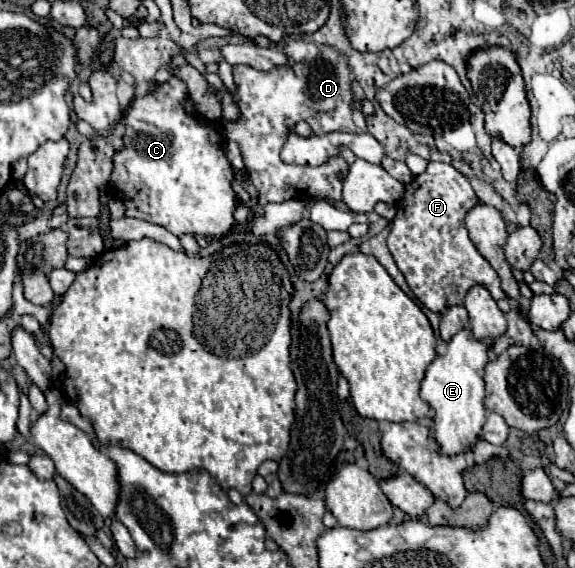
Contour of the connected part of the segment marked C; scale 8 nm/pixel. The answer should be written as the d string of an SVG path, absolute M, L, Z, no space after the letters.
M170 78L156 92L136 96L130 110L124 116L124 148L114 156L112 186L116 196L126 206L126 216L142 218L152 224L160 224L172 234L198 234L198 236L224 236L234 224L234 210L238 206L230 180L234 178L230 162L224 154L224 140L216 132L214 124L202 124L194 114L186 114L182 100L188 96L186 84L178 78Z

